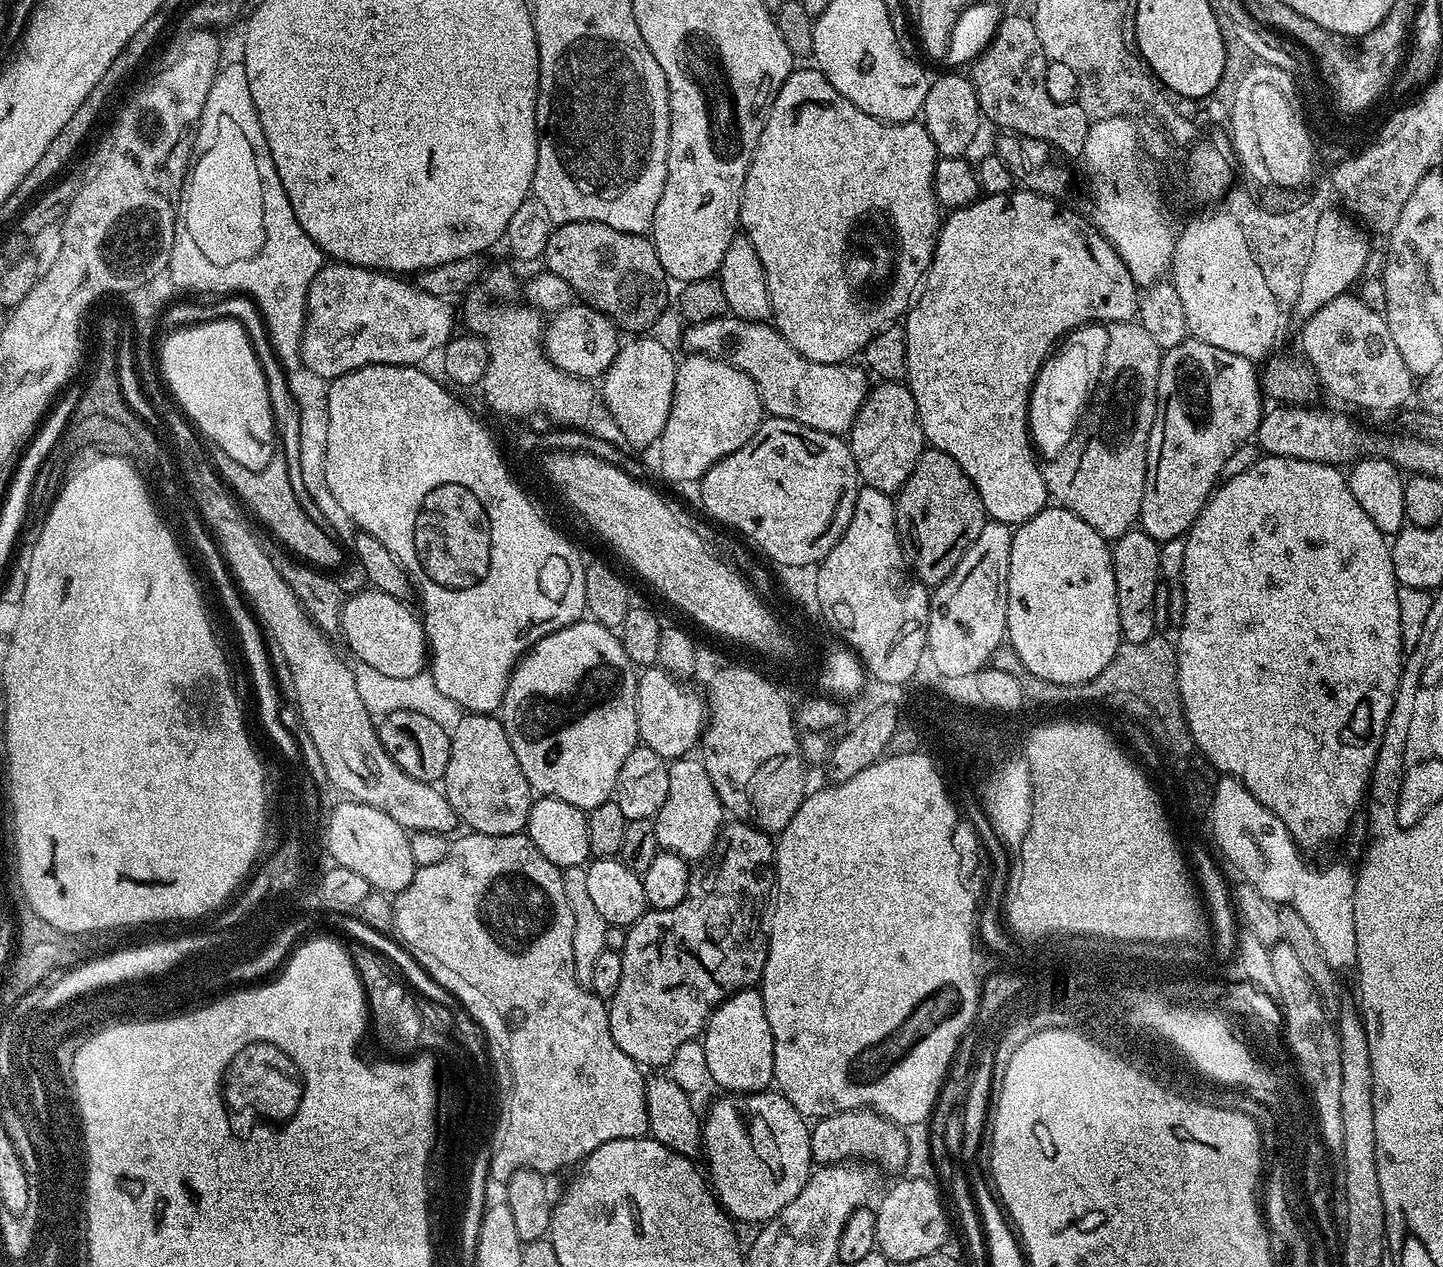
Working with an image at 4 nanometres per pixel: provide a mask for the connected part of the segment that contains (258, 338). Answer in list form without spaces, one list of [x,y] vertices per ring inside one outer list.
[[[232,294],[220,304],[220,312],[218,312],[221,320],[237,320],[238,323],[246,330],[246,334],[252,343],[254,354],[258,358],[258,362],[264,371],[266,378],[266,386],[270,394],[270,406],[272,407],[272,416],[276,420],[276,432],[280,436],[281,445],[286,454],[286,466],[289,467],[290,486],[294,490],[294,498],[298,498],[298,506],[302,506],[302,510],[306,510],[306,518],[310,518],[310,522],[314,522],[314,526],[322,526],[327,528],[326,517],[321,513],[317,503],[314,502],[312,495],[305,488],[305,483],[300,475],[301,463],[299,461],[299,451],[301,449],[301,435],[299,433],[299,408],[295,404],[294,398],[288,389],[288,378],[285,369],[280,367],[279,360],[272,350],[271,343],[268,339],[268,330],[264,326],[264,317],[260,315],[259,308],[252,303],[251,299],[245,298],[240,294]]]

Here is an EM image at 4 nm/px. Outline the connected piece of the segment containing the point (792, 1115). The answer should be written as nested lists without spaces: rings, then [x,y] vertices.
[[[776,1090],[751,1094],[720,1094],[702,1120],[702,1152],[708,1155],[706,1176],[720,1207],[733,1221],[763,1225],[773,1220],[806,1186],[814,1171],[810,1124],[791,1102]]]

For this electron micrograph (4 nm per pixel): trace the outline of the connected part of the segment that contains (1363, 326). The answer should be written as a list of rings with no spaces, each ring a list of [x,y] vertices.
[[[1345,294],[1334,298],[1305,319],[1302,326],[1302,356],[1315,372],[1324,392],[1326,390],[1356,408],[1369,408],[1372,412],[1395,413],[1409,403],[1407,400],[1411,396],[1413,399],[1414,377],[1406,362],[1402,362],[1394,338],[1390,338],[1387,319],[1370,310],[1359,295]]]

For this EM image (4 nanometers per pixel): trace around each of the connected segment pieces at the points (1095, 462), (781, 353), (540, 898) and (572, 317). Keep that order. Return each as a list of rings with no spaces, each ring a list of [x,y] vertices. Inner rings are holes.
[[[1112,322],[1107,325],[1107,329],[1109,344],[1106,346],[1104,365],[1087,405],[1086,415],[1080,420],[1069,444],[1056,457],[1049,459],[1042,471],[1049,497],[1059,507],[1082,518],[1086,526],[1090,526],[1105,540],[1114,542],[1140,519],[1148,469],[1148,439],[1156,417],[1156,391],[1162,349],[1139,322]]]
[[[734,315],[710,319],[706,322],[687,325],[682,336],[682,342],[689,353],[724,359],[728,364],[740,369],[756,384],[764,411],[768,416],[781,416],[787,420],[796,420],[800,424],[810,426],[814,430],[844,434],[851,429],[854,418],[862,406],[862,402],[870,391],[870,376],[863,367],[855,363],[823,364],[800,356],[786,338],[771,323],[740,319]]]
[[[469,831],[468,836],[460,836],[457,840],[453,839],[448,846],[448,853],[446,858],[442,858],[442,862],[434,862],[434,866],[422,866],[416,869],[414,878],[410,882],[410,886],[406,886],[404,892],[395,893],[392,909],[394,910],[394,920],[396,927],[394,929],[395,935],[398,937],[399,943],[405,946],[413,946],[418,949],[418,952],[423,954],[424,957],[432,960],[433,963],[444,963],[448,965],[448,968],[455,969],[466,980],[470,980],[472,984],[476,984],[476,989],[480,992],[484,992],[484,997],[487,997],[487,1001],[492,1003],[492,1013],[498,1017],[498,1026],[502,1030],[508,1033],[510,1038],[510,1054],[512,1061],[510,1062],[511,1073],[513,1074],[513,1088],[510,1095],[507,1097],[508,1103],[512,1106],[511,1119],[507,1120],[505,1127],[499,1129],[498,1134],[493,1135],[493,1157],[490,1161],[489,1174],[491,1176],[491,1183],[493,1185],[500,1184],[499,1186],[507,1185],[508,1180],[512,1177],[512,1174],[520,1168],[529,1168],[535,1172],[543,1172],[545,1174],[551,1174],[551,1172],[560,1172],[563,1168],[568,1168],[571,1164],[579,1165],[581,1161],[587,1158],[594,1150],[598,1150],[598,1146],[602,1146],[606,1142],[614,1142],[615,1140],[638,1140],[649,1135],[648,1130],[648,1115],[646,1114],[646,1076],[642,1071],[641,1065],[635,1064],[629,1056],[623,1052],[618,1046],[618,1042],[614,1042],[614,1038],[610,1034],[610,1022],[608,1021],[608,1004],[603,1000],[599,1000],[594,993],[589,990],[585,985],[580,983],[580,979],[576,977],[576,971],[574,970],[574,914],[570,914],[570,905],[566,903],[566,894],[564,893],[564,874],[561,869],[554,866],[554,862],[550,862],[550,858],[546,858],[546,854],[542,854],[542,850],[538,850],[538,846],[534,846],[532,839],[524,832],[515,832],[514,834],[506,834],[505,836],[491,836],[490,834],[482,834],[481,832]],[[516,970],[520,974],[526,974],[526,980],[516,980]]]
[[[573,302],[560,309],[547,321],[544,329],[544,352],[566,374],[585,378],[600,378],[614,362],[622,343],[621,329],[596,308],[583,302]]]

